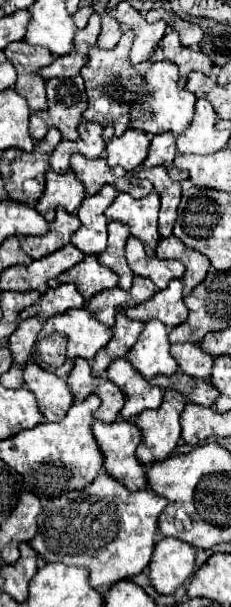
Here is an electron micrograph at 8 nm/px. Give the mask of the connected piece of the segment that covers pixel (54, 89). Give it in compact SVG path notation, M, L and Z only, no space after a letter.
M77 75L73 79L49 79L47 81L47 111L31 113L31 137L41 141L51 127L57 127L63 133L63 139L77 141L79 131L77 125L81 121L81 113L87 109L87 93L83 77Z

